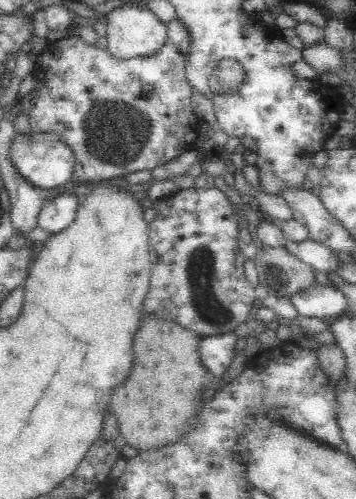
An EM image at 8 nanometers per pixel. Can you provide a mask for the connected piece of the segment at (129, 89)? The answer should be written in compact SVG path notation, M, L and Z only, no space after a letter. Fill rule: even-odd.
M179 18L171 20L166 23L168 28L168 37L166 43L155 54L151 56L135 57L127 60L119 60L115 58L108 49L102 49L94 44L85 43L77 35L71 37L65 37L62 40L48 41L43 49L37 55L37 61L35 62L33 74L36 81L39 81L40 86L37 88L39 98L30 110L30 116L28 118L30 128L32 132L49 133L49 135L59 135L63 139L63 143L71 147L75 157L75 164L73 170L73 178L77 181L84 183L85 181L99 183L104 180L115 181L119 180L127 174L133 174L133 172L139 172L139 170L151 170L156 166L161 166L169 160L173 160L176 156L183 154L194 148L196 137L199 136L199 119L198 115L194 114L191 108L191 96L195 91L186 79L186 59L190 52L190 34L187 27L180 21Z

